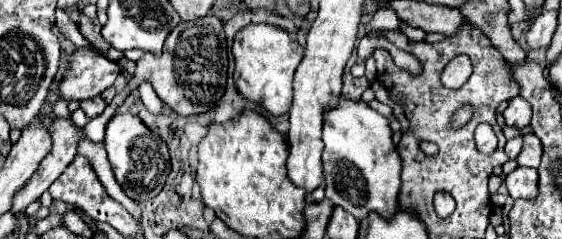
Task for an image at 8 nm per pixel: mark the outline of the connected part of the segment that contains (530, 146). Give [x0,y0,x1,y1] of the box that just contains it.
[517,132,541,168]

